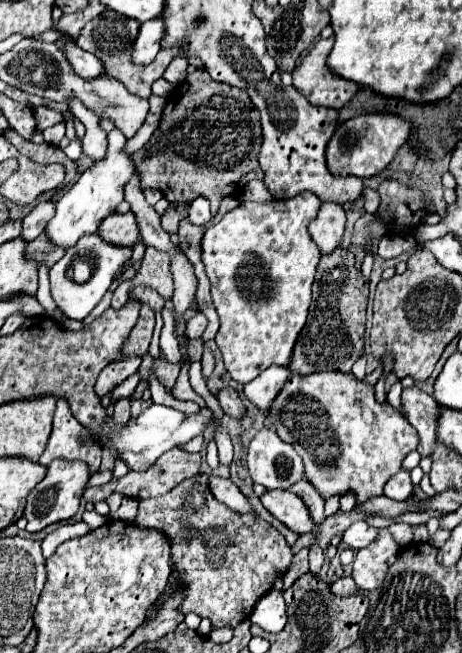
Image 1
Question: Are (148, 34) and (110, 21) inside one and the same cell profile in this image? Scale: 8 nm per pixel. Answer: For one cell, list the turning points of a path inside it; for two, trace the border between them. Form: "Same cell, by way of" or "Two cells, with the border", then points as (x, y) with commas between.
Two cells, with the border (141, 23), (138, 35), (133, 43), (131, 61), (140, 66), (149, 65), (156, 59), (161, 49)

